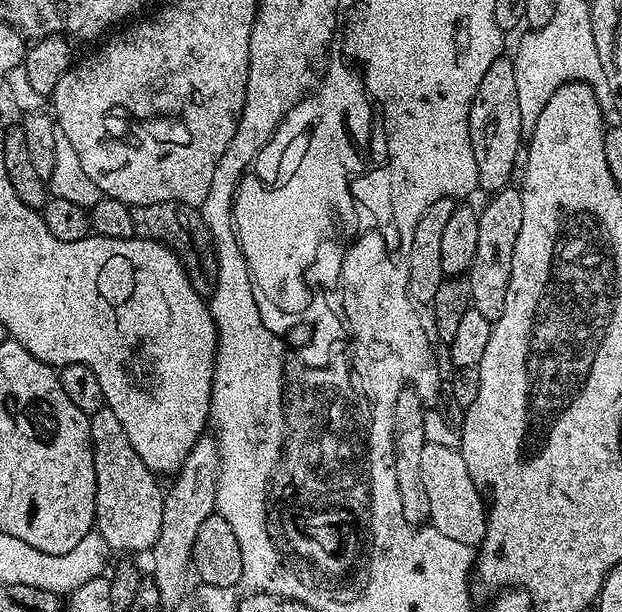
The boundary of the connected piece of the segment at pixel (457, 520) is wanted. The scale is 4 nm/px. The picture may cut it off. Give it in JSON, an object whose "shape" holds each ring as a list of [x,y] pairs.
{"shape":[[[425,442],[422,449],[422,480],[429,502],[428,519],[434,530],[450,541],[479,545],[488,528],[486,500],[474,481],[470,481],[470,469],[466,469],[466,461],[462,461],[459,450]]]}

